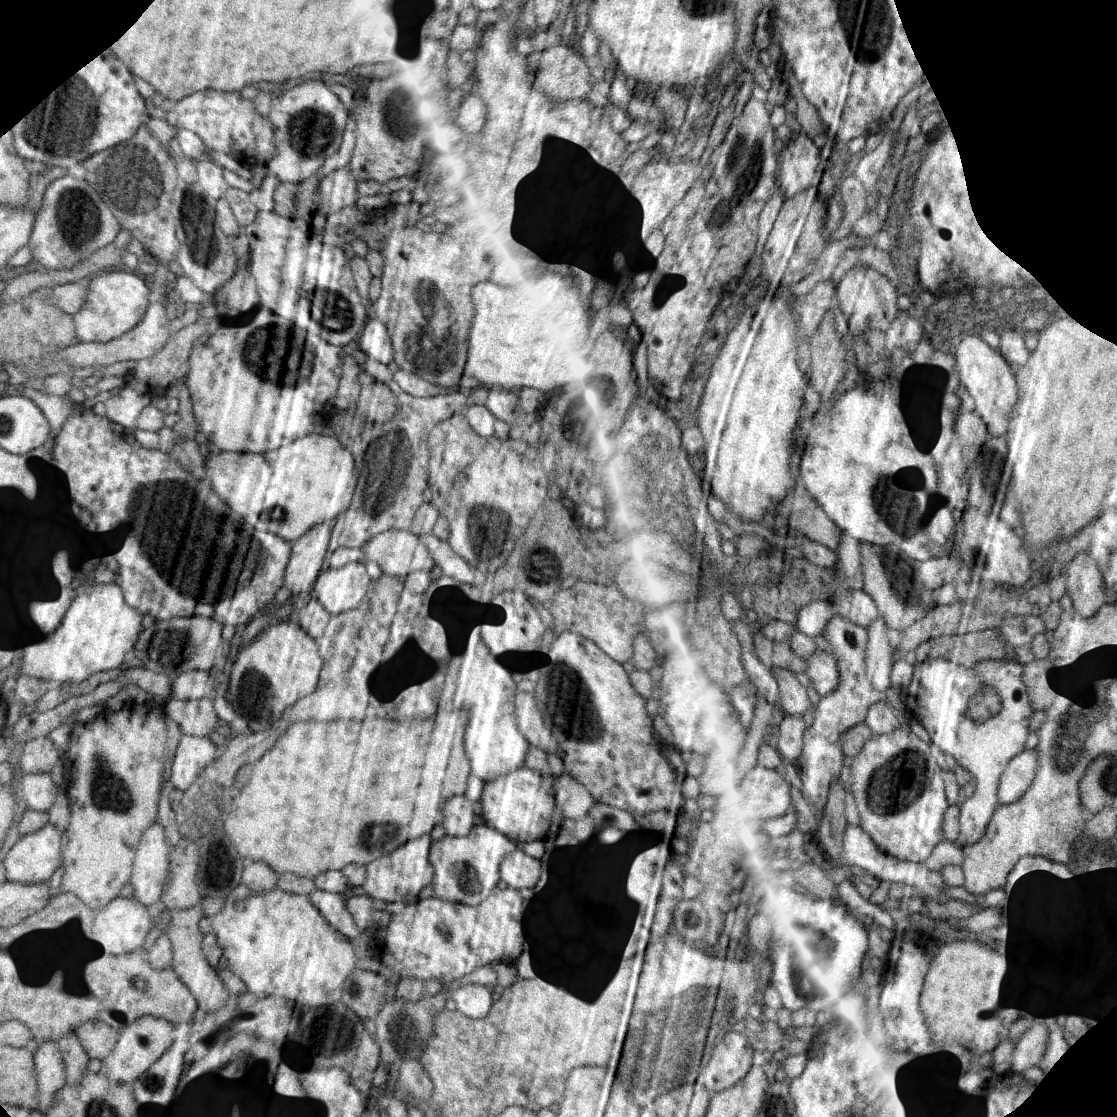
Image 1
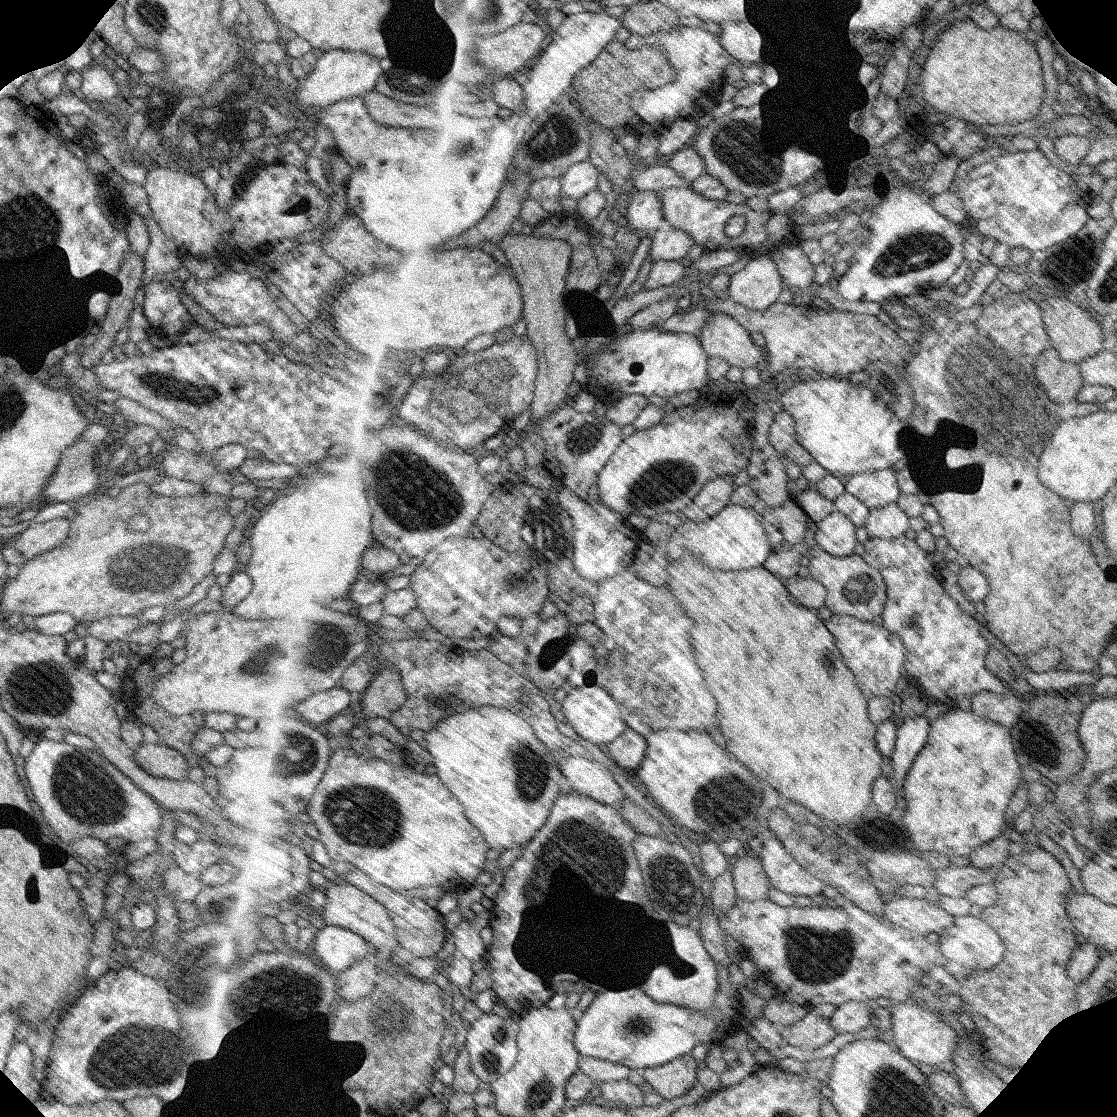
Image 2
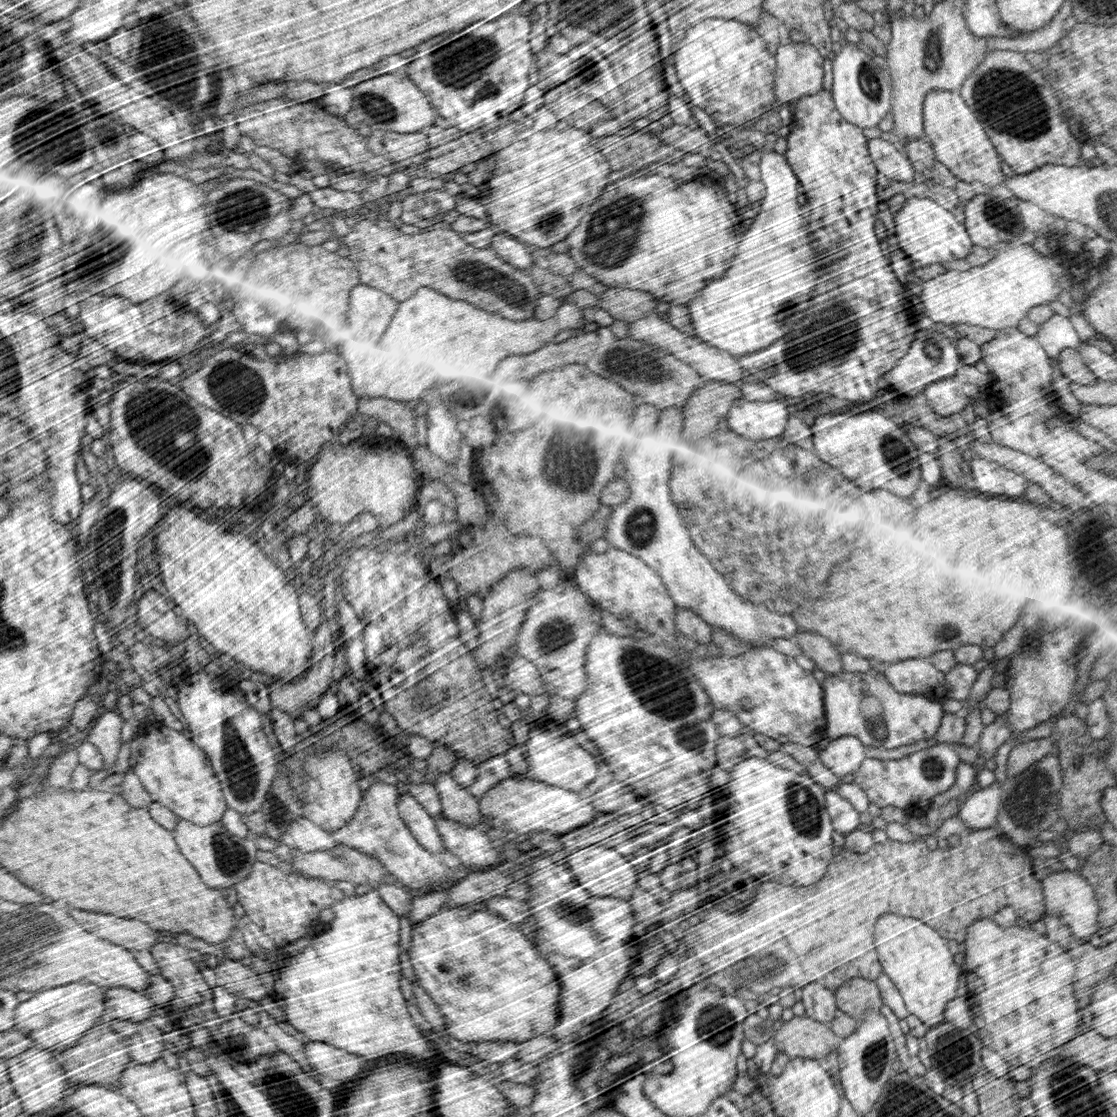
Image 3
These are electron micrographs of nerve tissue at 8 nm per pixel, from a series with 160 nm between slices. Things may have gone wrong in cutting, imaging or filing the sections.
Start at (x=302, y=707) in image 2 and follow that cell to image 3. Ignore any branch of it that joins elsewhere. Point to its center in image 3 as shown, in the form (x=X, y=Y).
(x=509, y=250)

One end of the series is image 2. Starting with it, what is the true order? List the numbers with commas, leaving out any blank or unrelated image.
2, 1, 3

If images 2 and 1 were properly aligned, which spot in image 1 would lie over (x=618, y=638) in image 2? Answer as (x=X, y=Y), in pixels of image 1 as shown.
(x=419, y=630)

